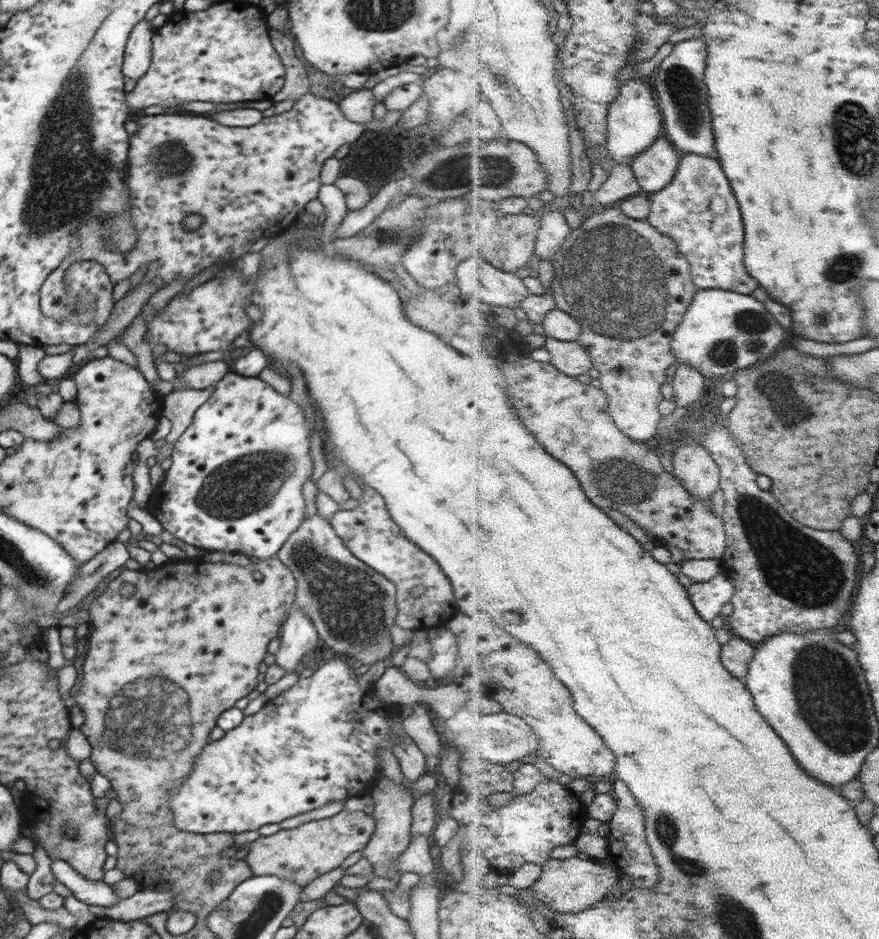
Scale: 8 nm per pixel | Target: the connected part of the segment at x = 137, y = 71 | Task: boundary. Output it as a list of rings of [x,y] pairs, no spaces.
[[[142,18],[131,31],[123,56],[122,72],[126,78],[140,80],[150,68],[153,34],[154,31],[150,30],[150,22],[145,18]]]

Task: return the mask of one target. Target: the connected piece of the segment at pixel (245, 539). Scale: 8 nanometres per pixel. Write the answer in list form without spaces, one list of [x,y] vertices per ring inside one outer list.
[[[227,373],[220,379],[220,382],[215,384],[214,392],[212,392],[210,398],[202,406],[198,407],[190,426],[172,444],[172,448],[168,450],[167,455],[170,457],[171,465],[168,470],[165,470],[163,481],[155,486],[150,500],[150,512],[160,521],[163,529],[170,531],[176,538],[189,545],[194,545],[196,548],[246,554],[248,558],[256,556],[259,560],[274,557],[288,540],[288,536],[302,524],[302,520],[306,516],[306,498],[302,493],[302,486],[310,480],[310,476],[314,472],[314,460],[310,456],[312,432],[314,432],[314,429],[306,421],[302,407],[289,399],[287,395],[278,393],[270,384],[258,377],[245,377],[244,375]]]

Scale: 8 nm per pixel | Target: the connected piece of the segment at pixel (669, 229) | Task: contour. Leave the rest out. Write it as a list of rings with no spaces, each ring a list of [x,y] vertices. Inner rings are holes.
[[[687,153],[682,159],[678,176],[672,184],[661,191],[653,193],[652,213],[647,218],[659,232],[670,236],[680,248],[680,251],[688,258],[693,267],[693,277],[700,290],[723,289],[741,294],[752,295],[756,292],[760,282],[750,274],[745,264],[746,255],[746,224],[742,218],[742,210],[738,204],[738,198],[734,194],[732,182],[728,180],[725,166],[715,156],[702,156],[702,154]]]

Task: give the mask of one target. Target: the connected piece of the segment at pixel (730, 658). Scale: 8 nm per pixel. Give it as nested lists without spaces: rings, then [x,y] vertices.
[[[734,636],[723,644],[723,661],[726,668],[745,683],[748,680],[751,662],[756,656],[757,648],[757,644],[740,636]]]

